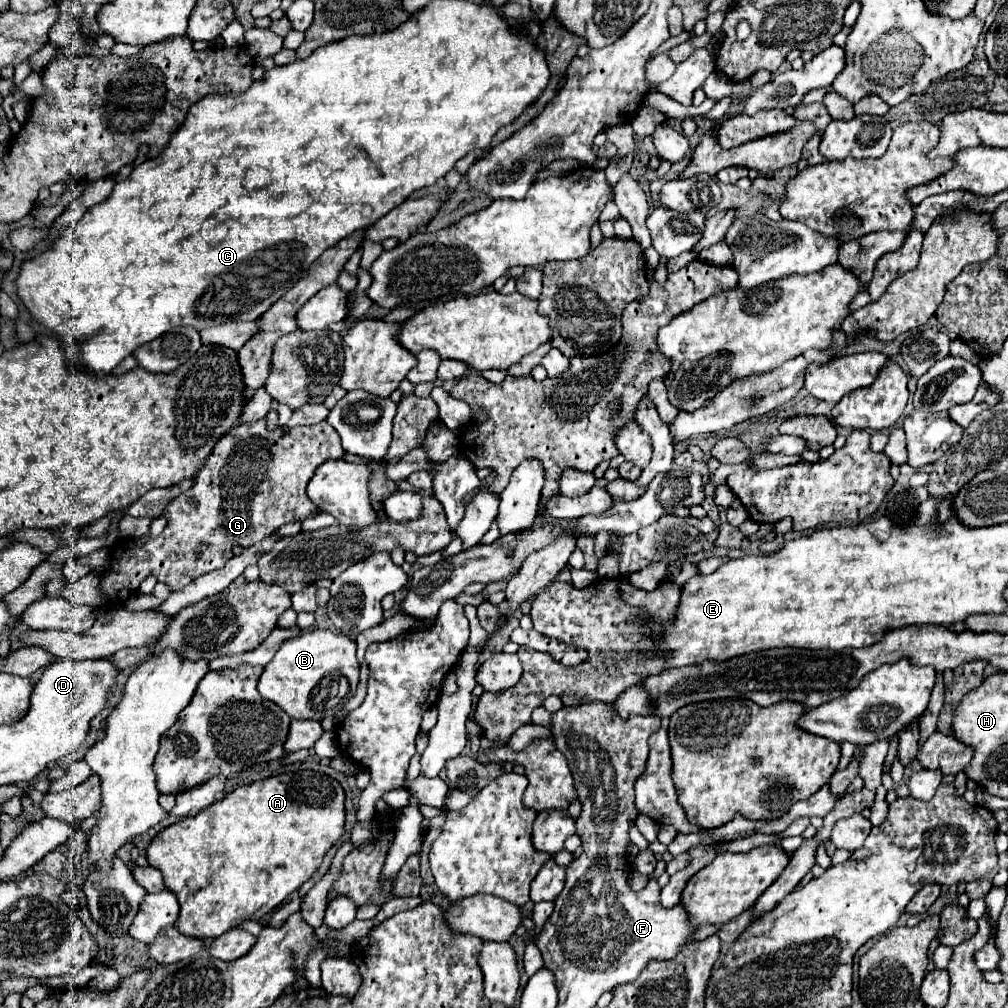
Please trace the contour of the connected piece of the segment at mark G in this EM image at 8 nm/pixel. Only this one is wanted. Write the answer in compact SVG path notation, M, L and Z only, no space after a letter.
M265 418L245 422L229 430L229 434L225 434L221 442L217 442L213 454L209 456L209 462L205 462L203 470L195 476L195 484L175 496L163 510L161 516L167 518L167 526L159 536L153 538L145 534L139 538L119 540L115 544L115 552L111 554L111 566L103 576L101 584L111 606L115 606L115 598L117 602L125 602L149 574L155 576L159 582L165 582L171 590L181 590L195 578L223 568L223 564L233 557L233 546L253 546L283 524L297 520L301 522L319 514L319 508L309 500L305 488L323 462L331 458L343 458L339 434L333 430L333 426L329 426L327 420L313 426L295 426L289 430L269 430L265 424Z

